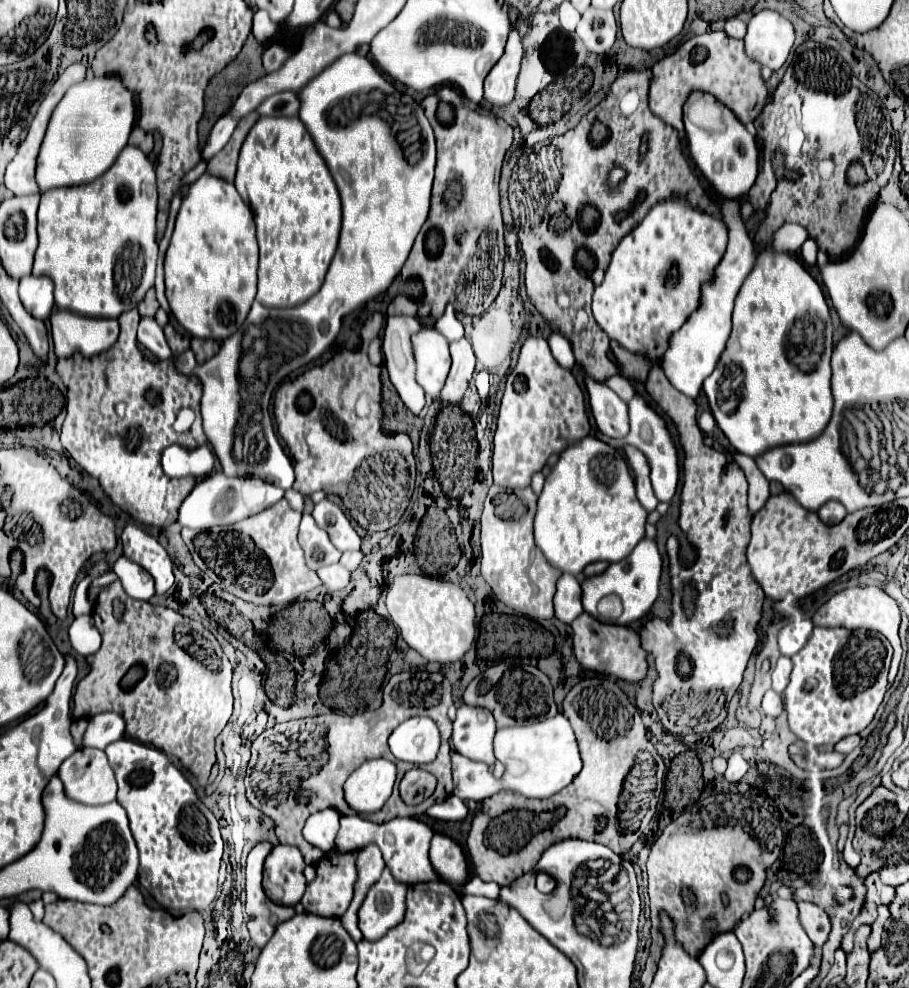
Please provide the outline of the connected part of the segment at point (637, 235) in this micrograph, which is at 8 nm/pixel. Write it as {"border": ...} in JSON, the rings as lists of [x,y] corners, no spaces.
{"border":[[[683,195],[655,205],[617,245],[603,283],[595,287],[595,321],[621,347],[661,365],[671,333],[681,329],[683,321],[699,307],[701,285],[713,281],[715,265],[719,265],[725,249],[725,223],[697,211]]]}

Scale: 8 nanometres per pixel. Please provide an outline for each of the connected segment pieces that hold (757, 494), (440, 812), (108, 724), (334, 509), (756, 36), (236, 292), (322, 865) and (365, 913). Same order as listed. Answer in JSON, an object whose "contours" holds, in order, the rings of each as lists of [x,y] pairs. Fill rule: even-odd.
{"contours":[[[[734,452],[731,456],[747,477],[749,513],[755,515],[769,499],[769,481],[763,477],[763,473],[757,469],[757,465],[751,457],[739,452]]],[[[455,795],[447,797],[443,803],[435,803],[427,809],[427,815],[433,819],[443,819],[443,821],[463,821],[467,817],[469,809],[467,805],[457,799]]],[[[101,713],[89,719],[89,727],[83,737],[83,747],[105,749],[109,743],[125,737],[125,721],[117,713]]],[[[323,499],[313,509],[315,523],[327,531],[331,543],[343,551],[343,549],[359,549],[361,537],[353,529],[351,521],[345,517],[345,513],[331,501]]],[[[763,9],[747,23],[747,35],[743,41],[745,53],[753,61],[777,71],[793,47],[795,33],[793,25],[783,15]]],[[[205,171],[183,197],[171,245],[165,257],[165,295],[179,325],[193,337],[223,341],[247,319],[257,293],[259,247],[251,209],[243,203],[233,183]]],[[[333,847],[327,853],[329,853],[327,857],[323,857],[319,863],[315,863],[317,875],[307,885],[307,891],[301,899],[301,905],[305,907],[307,913],[315,913],[315,915],[323,915],[323,917],[341,917],[353,899],[353,887],[357,881],[357,869],[355,869],[357,851],[343,853],[337,847]]],[[[385,869],[359,909],[359,929],[367,941],[381,939],[391,927],[403,921],[405,893],[407,885],[397,883],[389,869]]]]}

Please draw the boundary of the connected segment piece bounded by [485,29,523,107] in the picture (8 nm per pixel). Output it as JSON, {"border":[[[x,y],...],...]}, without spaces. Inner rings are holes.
{"border":[[[513,29],[505,47],[503,57],[497,61],[497,65],[491,69],[491,73],[485,79],[485,99],[495,105],[503,107],[513,99],[515,93],[515,79],[519,73],[519,63],[523,57],[521,37]]]}

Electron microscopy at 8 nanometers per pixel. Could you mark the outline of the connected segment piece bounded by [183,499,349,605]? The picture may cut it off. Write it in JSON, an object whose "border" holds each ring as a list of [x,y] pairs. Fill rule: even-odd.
{"border":[[[287,499],[277,501],[273,507],[265,509],[259,515],[253,515],[249,519],[243,519],[235,525],[229,527],[215,527],[213,531],[207,533],[195,533],[191,529],[183,529],[183,541],[189,547],[195,565],[199,565],[199,569],[211,577],[211,581],[215,585],[219,585],[223,591],[249,601],[249,603],[257,603],[257,605],[287,605],[293,599],[297,599],[299,595],[319,587],[323,583],[323,587],[327,587],[327,591],[339,591],[349,583],[349,571],[341,565],[329,565],[317,571],[307,569],[305,559],[303,559],[303,549],[297,543],[297,527],[301,521],[301,513],[291,509]]]}

